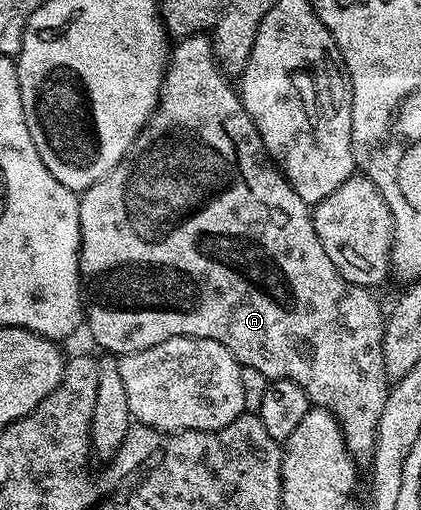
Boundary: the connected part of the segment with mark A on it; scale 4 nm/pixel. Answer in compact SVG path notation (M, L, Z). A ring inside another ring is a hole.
M209 35L181 37L173 45L166 65L166 78L162 81L162 95L158 98L158 106L151 114L150 120L132 142L126 157L108 175L100 178L100 182L88 186L86 191L78 196L82 239L78 251L78 277L82 283L85 327L90 327L90 336L103 348L103 353L113 354L118 358L127 356L129 352L148 350L168 338L177 336L195 336L220 342L220 346L230 351L243 368L260 370L260 374L264 374L267 381L296 382L300 390L308 394L313 407L327 408L336 418L354 463L359 466L369 465L376 446L376 426L380 426L380 414L384 410L388 391L382 349L386 329L384 308L382 312L371 289L348 282L348 278L344 278L344 274L340 274L340 270L332 266L332 258L324 254L324 246L320 246L320 238L314 229L311 205L302 201L300 194L292 190L286 177L278 171L277 164L270 159L266 147L262 145L262 139L252 118L244 110L241 95L236 91L235 85L233 88L230 84L233 84L231 77L222 71Z

